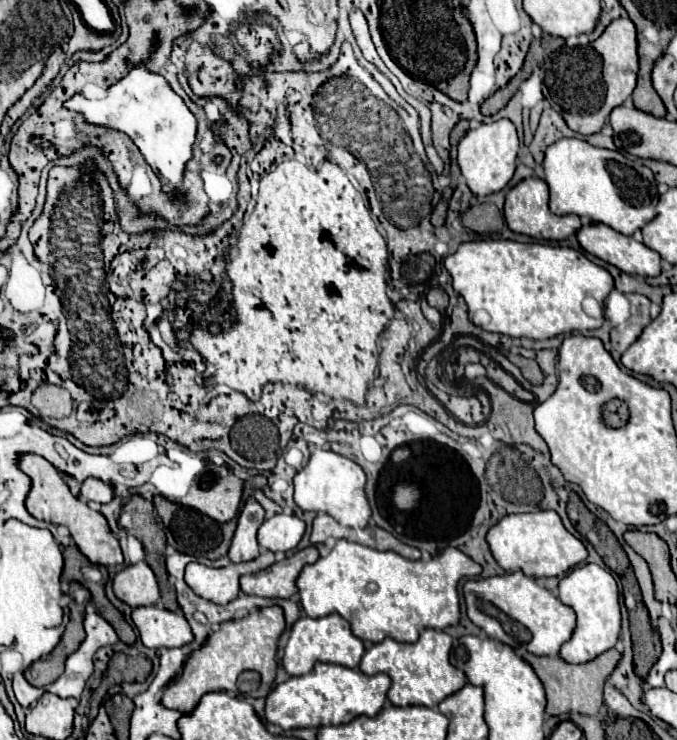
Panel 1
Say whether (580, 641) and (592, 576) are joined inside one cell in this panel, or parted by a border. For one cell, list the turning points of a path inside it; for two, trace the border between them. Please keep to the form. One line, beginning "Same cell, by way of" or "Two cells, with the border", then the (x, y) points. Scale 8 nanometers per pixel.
Same cell, by way of (590, 610)

